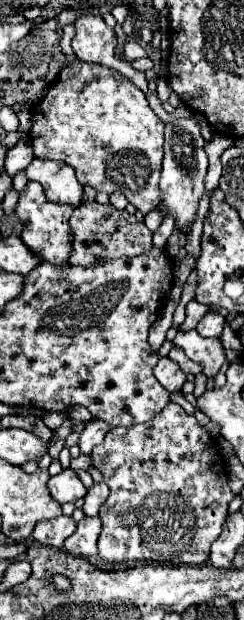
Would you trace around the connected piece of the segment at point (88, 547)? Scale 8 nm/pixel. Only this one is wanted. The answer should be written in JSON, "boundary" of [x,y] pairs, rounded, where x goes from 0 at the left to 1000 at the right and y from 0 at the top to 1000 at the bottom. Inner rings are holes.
{"boundary":[[[344,832],[320,842],[311,858],[295,865],[279,865],[279,871],[262,874],[262,887],[295,897],[377,900],[377,897],[393,897],[402,861],[410,861],[410,835]]]}

